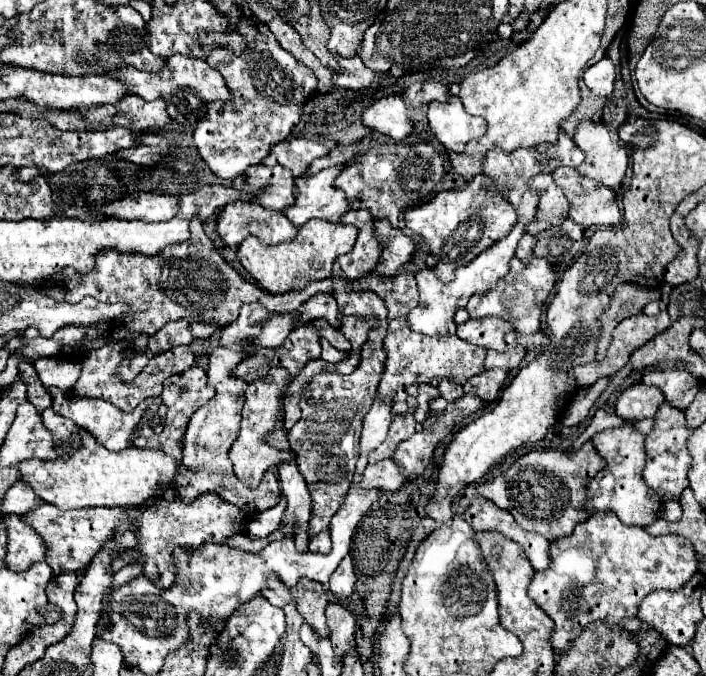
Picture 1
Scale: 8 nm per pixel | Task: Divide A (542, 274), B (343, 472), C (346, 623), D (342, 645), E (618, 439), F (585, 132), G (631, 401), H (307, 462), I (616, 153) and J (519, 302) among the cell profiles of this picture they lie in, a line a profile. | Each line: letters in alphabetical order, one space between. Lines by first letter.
A J
B H
C D
E
F I
G

